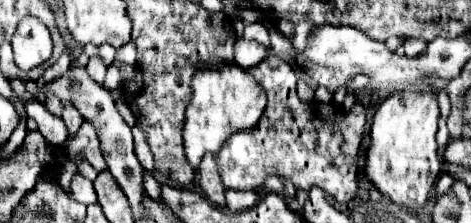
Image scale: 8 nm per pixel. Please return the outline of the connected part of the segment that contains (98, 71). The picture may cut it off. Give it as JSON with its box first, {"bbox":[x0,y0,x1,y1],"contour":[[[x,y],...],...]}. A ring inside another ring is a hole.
{"bbox":[86,58,106,84],"contour":[[[90,58],[90,62],[88,62],[86,70],[88,70],[88,74],[90,74],[90,78],[92,78],[94,82],[98,82],[98,84],[102,84],[102,82],[104,82],[106,66],[104,66],[104,62],[102,62],[100,58]]]}

